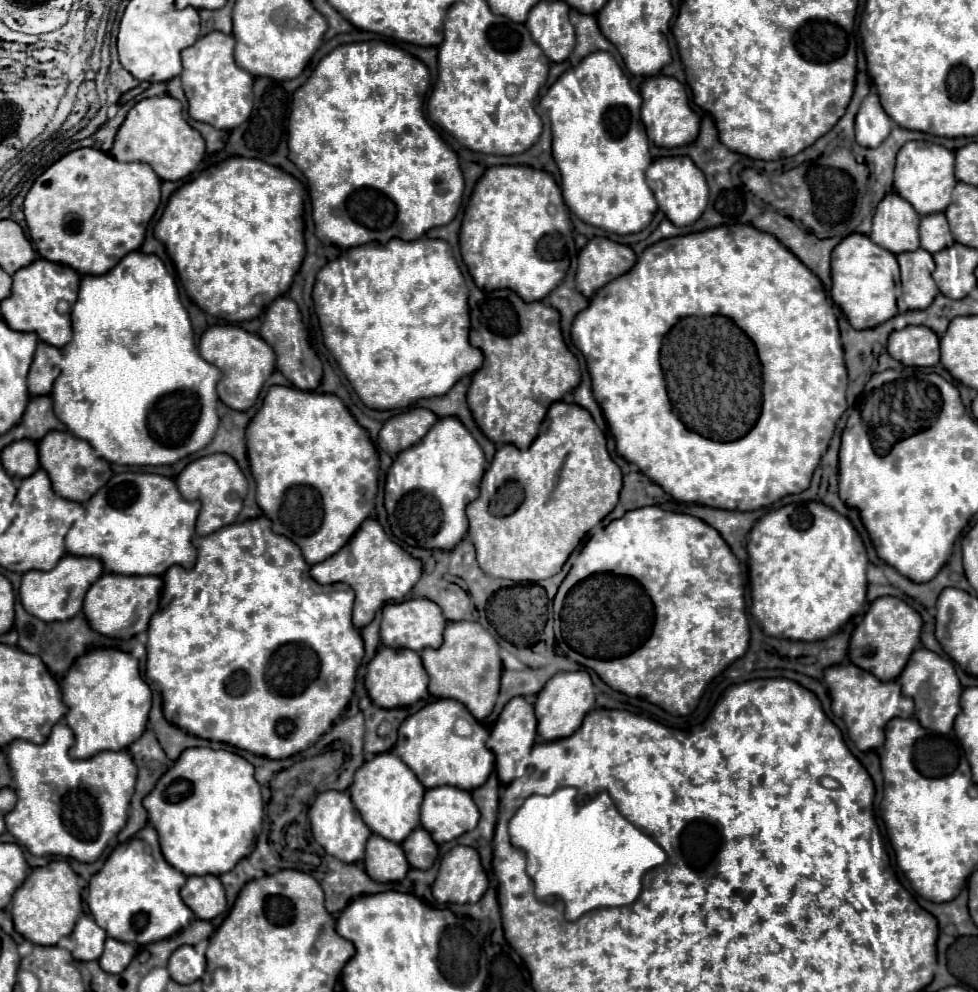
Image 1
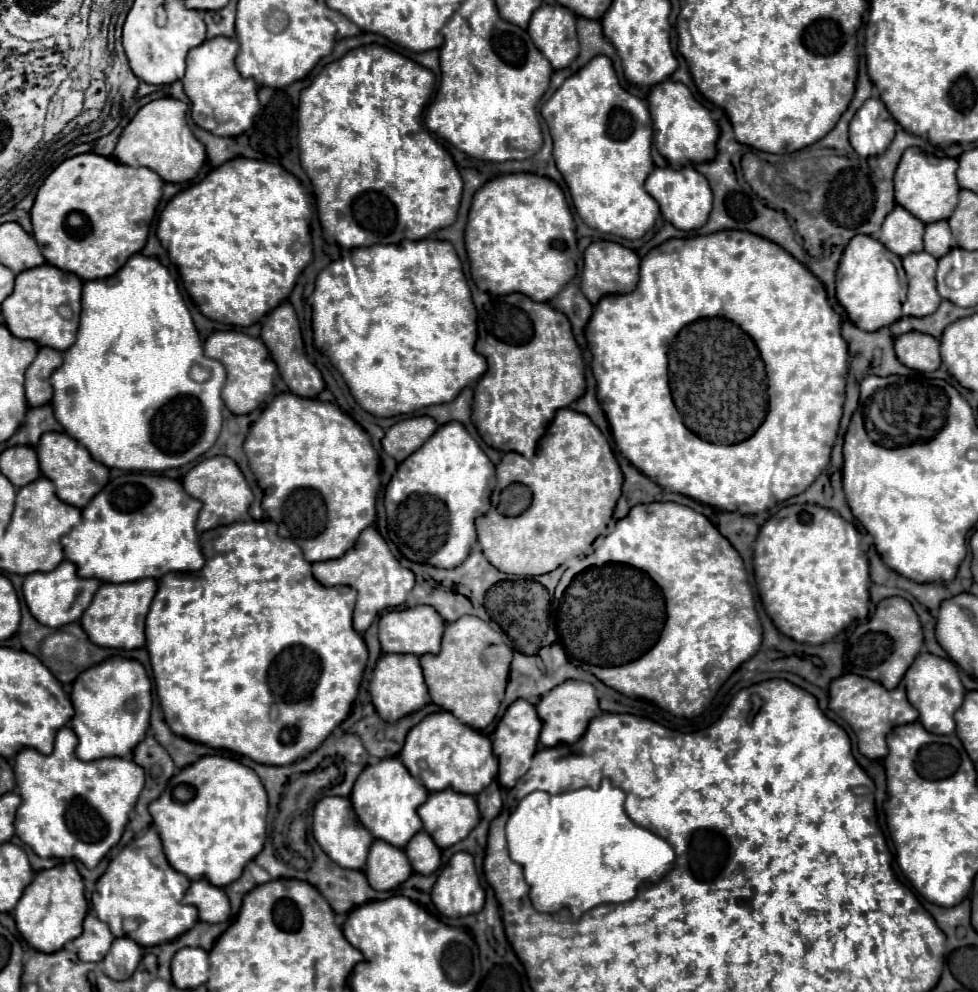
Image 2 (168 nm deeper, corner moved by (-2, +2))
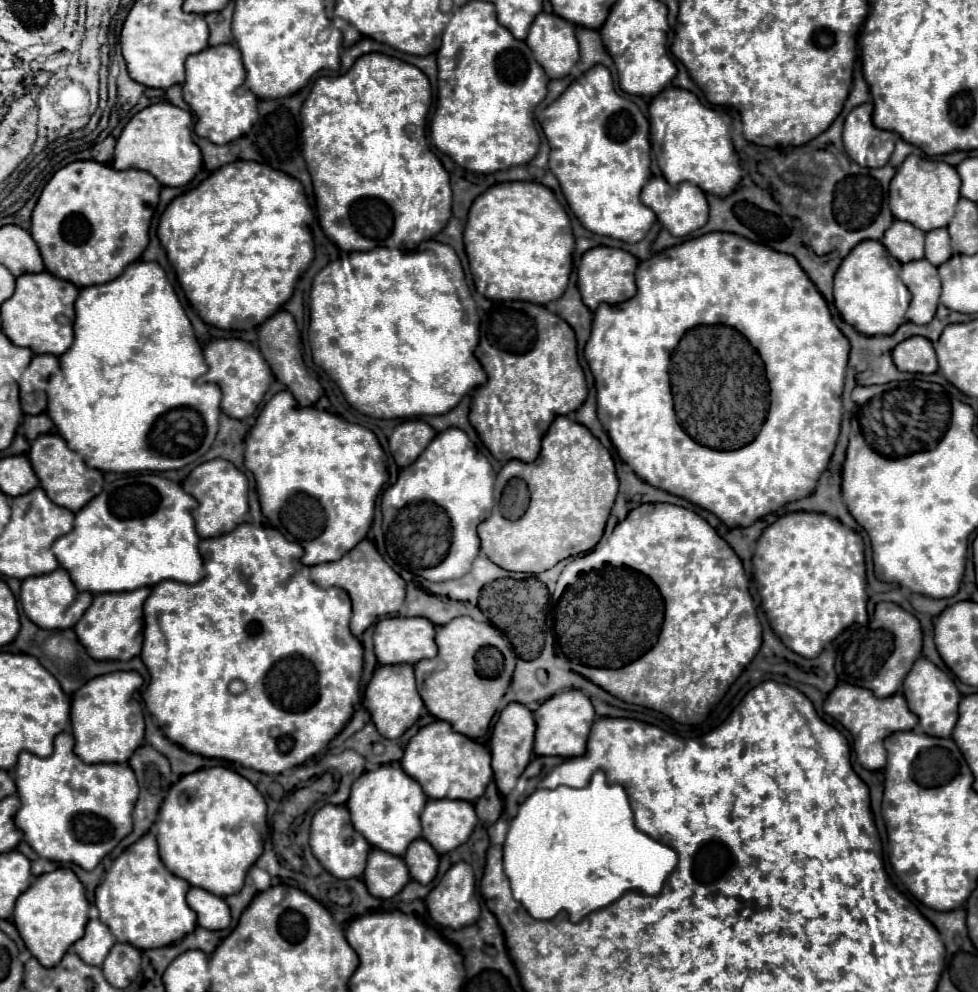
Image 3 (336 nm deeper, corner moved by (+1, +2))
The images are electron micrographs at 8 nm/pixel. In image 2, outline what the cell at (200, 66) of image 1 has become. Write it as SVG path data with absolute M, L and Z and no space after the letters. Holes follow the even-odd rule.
M214 37L214 39L204 41L202 45L190 49L188 57L186 57L186 75L184 75L182 83L184 83L184 93L192 101L192 121L198 127L202 127L202 129L206 129L206 131L210 131L212 135L218 135L218 137L236 137L236 135L244 133L246 129L252 127L252 121L254 121L256 113L260 111L260 103L258 103L258 97L256 97L258 85L250 79L244 79L238 73L236 63L234 63L236 53L238 53L238 41L236 39Z

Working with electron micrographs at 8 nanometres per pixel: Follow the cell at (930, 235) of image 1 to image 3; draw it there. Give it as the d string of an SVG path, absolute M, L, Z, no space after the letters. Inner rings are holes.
M933 229L925 235L925 259L933 261L933 265L941 265L951 257L951 243L947 229Z

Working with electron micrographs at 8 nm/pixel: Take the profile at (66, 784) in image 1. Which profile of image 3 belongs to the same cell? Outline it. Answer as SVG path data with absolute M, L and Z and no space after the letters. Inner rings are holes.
M59 733L55 737L55 751L51 757L37 757L23 751L13 769L21 809L15 815L15 825L23 833L23 839L31 849L49 861L75 863L87 871L95 869L97 863L133 829L131 813L137 801L137 779L127 763L97 763L87 765L73 753L73 735Z

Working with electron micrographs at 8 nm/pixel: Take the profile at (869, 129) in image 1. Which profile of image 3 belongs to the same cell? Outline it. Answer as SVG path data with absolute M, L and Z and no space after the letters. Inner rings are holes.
M863 103L849 113L843 131L843 145L849 157L861 167L883 167L893 153L895 135L891 131L877 129L871 115L871 103Z

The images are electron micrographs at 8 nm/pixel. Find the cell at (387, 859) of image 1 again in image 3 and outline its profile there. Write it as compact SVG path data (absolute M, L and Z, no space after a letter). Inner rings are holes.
M371 849L367 867L363 873L363 881L369 893L381 899L389 899L407 885L409 871L401 857L381 849Z

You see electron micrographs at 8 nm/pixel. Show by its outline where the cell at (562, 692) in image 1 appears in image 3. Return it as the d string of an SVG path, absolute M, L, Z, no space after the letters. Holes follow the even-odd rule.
M569 689L569 691L553 695L545 703L541 703L539 709L535 711L535 723L537 723L535 753L537 755L561 755L561 757L583 755L593 719L595 719L595 709L583 691Z

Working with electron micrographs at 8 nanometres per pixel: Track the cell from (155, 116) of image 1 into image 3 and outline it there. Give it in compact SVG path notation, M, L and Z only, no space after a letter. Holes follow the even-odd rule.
M155 103L133 115L133 119L121 131L115 145L115 169L141 169L157 177L161 185L183 187L201 169L201 151L191 139L193 117L189 111L175 107L173 103Z

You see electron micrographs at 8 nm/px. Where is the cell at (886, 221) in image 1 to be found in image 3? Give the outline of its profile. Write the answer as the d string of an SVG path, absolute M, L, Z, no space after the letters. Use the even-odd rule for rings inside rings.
M895 219L893 225L885 231L881 243L889 251L891 257L897 261L915 261L923 257L923 243L925 243L925 233L911 225L909 221L899 221Z

